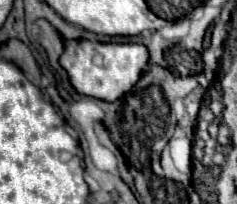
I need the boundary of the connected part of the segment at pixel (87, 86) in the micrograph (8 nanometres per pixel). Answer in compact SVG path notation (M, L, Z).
M90 40L66 42L60 66L68 72L68 80L78 94L114 102L126 94L140 78L148 62L148 50L142 44L102 44Z

